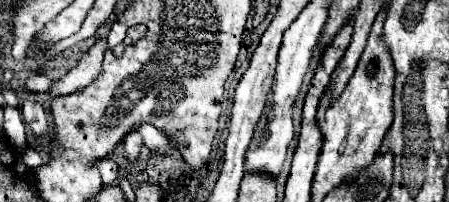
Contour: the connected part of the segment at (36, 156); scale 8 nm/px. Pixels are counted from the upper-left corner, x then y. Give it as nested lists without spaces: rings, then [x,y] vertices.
[[[26,148],[22,152],[21,158],[29,169],[34,169],[44,163],[40,153],[30,148]]]

